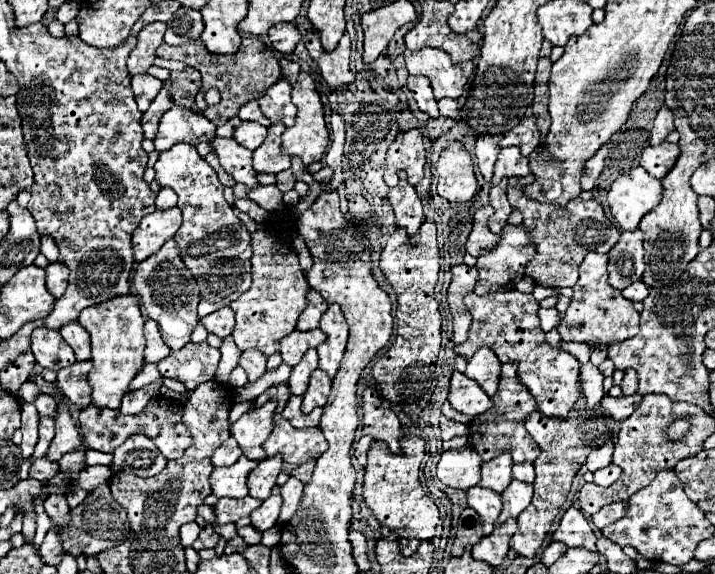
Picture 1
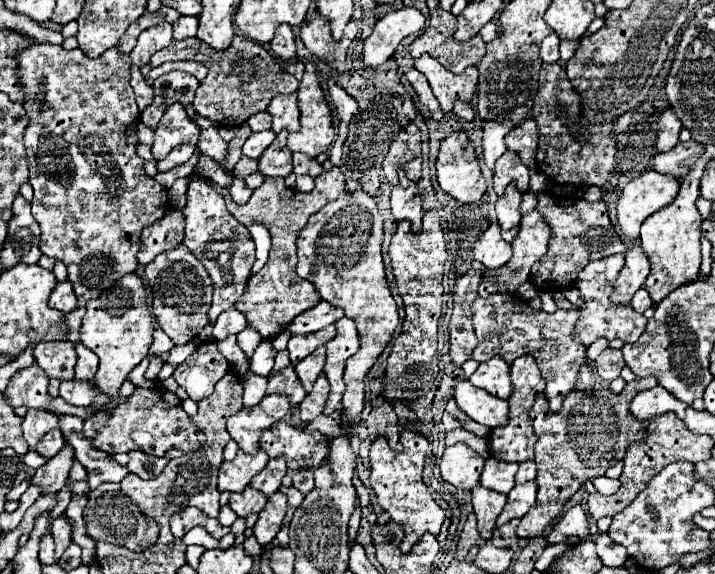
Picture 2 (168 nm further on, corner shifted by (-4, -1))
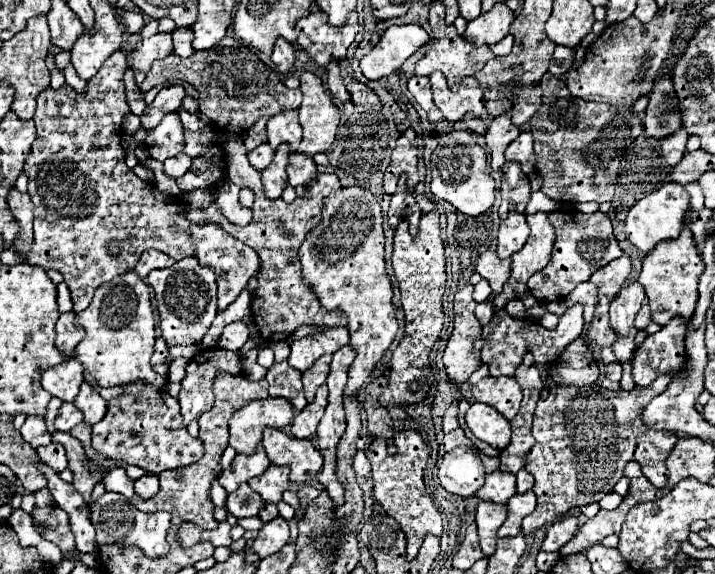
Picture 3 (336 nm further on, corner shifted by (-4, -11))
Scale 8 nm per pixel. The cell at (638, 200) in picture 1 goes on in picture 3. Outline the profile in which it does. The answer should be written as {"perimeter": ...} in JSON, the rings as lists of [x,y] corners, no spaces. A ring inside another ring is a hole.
{"perimeter":[[[665,183],[661,189],[649,193],[629,209],[625,219],[625,235],[639,251],[647,253],[651,251],[651,247],[655,247],[655,243],[663,239],[675,239],[679,235],[687,209],[689,209],[689,193],[683,189],[683,185]]]}

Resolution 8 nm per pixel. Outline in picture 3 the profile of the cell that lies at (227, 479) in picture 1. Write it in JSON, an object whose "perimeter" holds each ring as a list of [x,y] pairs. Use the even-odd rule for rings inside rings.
{"perimeter":[[[259,445],[253,455],[237,455],[233,463],[225,471],[221,471],[219,483],[227,493],[233,493],[241,483],[261,475],[267,467],[269,467],[269,459],[265,455],[263,445]]]}

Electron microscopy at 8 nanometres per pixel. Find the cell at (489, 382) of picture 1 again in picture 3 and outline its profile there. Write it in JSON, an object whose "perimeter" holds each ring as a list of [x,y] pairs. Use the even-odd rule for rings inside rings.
{"perimeter":[[[483,377],[473,387],[473,399],[495,407],[505,419],[513,419],[521,403],[521,387],[515,377]]]}

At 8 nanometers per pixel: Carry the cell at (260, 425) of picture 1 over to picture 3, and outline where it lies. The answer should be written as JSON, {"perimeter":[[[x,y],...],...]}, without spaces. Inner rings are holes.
{"perimeter":[[[277,397],[251,401],[247,407],[241,407],[229,419],[229,445],[243,455],[253,455],[261,443],[265,427],[283,429],[293,419],[293,407],[289,401]]]}

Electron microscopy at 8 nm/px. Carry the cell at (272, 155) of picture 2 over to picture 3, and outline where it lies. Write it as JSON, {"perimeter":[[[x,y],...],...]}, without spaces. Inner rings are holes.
{"perimeter":[[[281,143],[275,151],[275,159],[273,163],[261,171],[261,179],[263,179],[263,187],[265,187],[265,195],[269,199],[277,199],[281,197],[283,189],[287,187],[287,163],[289,163],[289,155],[291,155],[291,149],[289,149],[289,143]]]}

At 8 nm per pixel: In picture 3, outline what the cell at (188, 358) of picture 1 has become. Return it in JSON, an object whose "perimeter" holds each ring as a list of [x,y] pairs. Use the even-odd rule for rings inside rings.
{"perimeter":[[[205,349],[189,361],[179,393],[185,425],[213,407],[213,381],[219,373],[241,373],[241,357],[225,349]]]}

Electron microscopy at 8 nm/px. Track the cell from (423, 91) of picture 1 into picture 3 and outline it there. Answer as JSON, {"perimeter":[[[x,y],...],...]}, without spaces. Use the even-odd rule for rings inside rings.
{"perimeter":[[[411,77],[409,83],[407,83],[411,95],[415,97],[415,101],[425,109],[427,117],[429,117],[429,123],[437,123],[443,119],[441,111],[435,107],[433,103],[433,97],[431,97],[431,85],[429,85],[429,77]]]}

